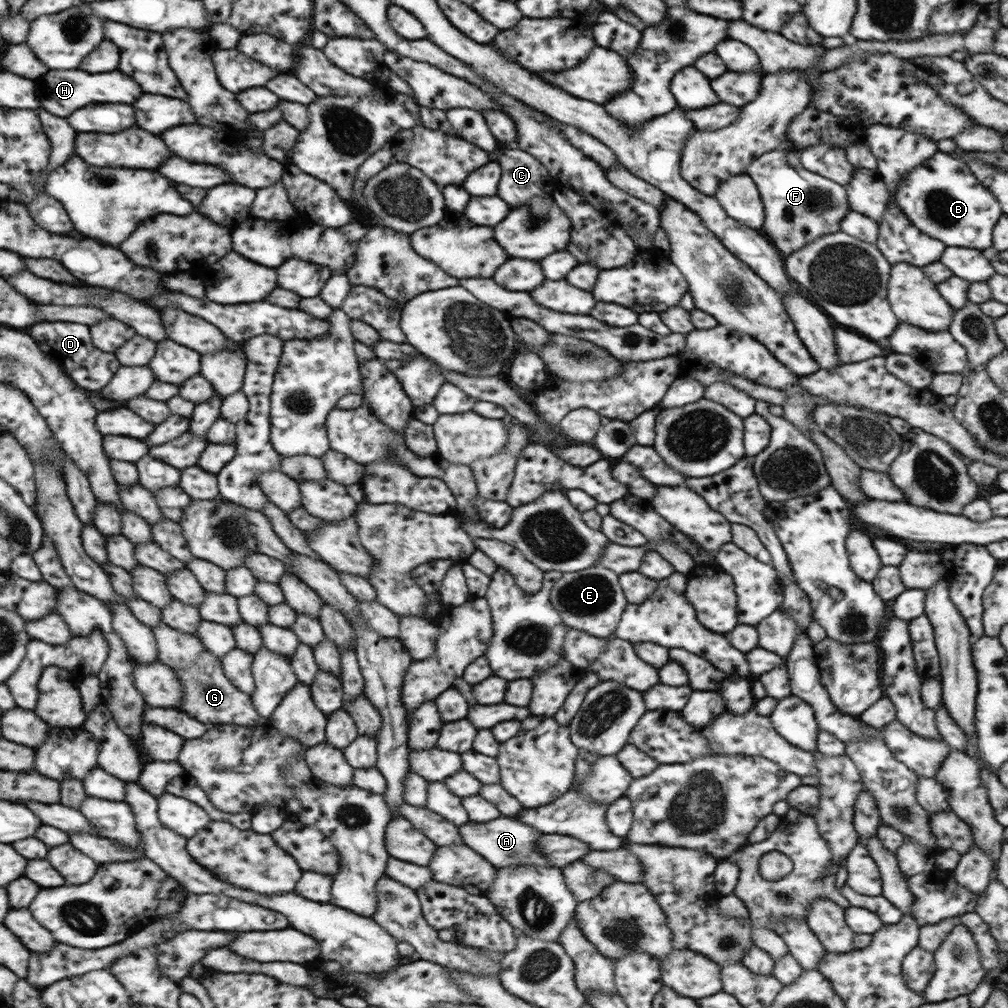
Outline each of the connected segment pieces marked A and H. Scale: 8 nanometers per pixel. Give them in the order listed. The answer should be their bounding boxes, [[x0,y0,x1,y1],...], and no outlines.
[[458,816,557,868],[38,70,142,118]]

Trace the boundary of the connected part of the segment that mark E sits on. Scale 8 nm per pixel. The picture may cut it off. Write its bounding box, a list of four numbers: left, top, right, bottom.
[549,565,628,639]

